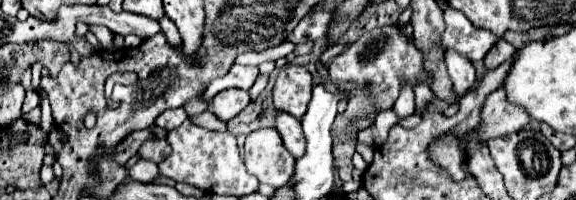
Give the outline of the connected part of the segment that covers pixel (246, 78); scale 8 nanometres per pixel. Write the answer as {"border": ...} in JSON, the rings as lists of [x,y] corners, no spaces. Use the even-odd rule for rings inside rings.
{"border":[[[233,65],[227,75],[215,79],[215,81],[205,89],[201,101],[207,103],[207,101],[211,101],[217,93],[221,93],[221,91],[225,91],[225,89],[233,89],[233,87],[247,91],[247,89],[251,89],[251,85],[255,83],[255,79],[257,79],[257,67]]]}

